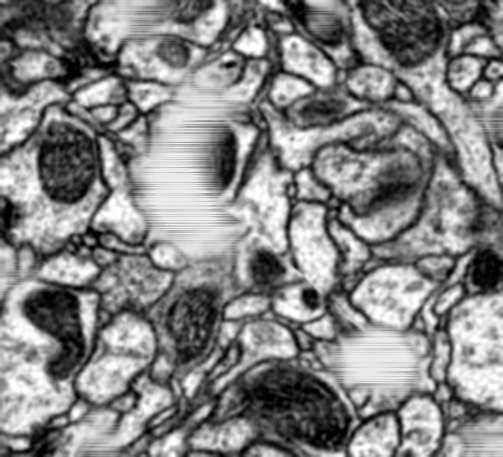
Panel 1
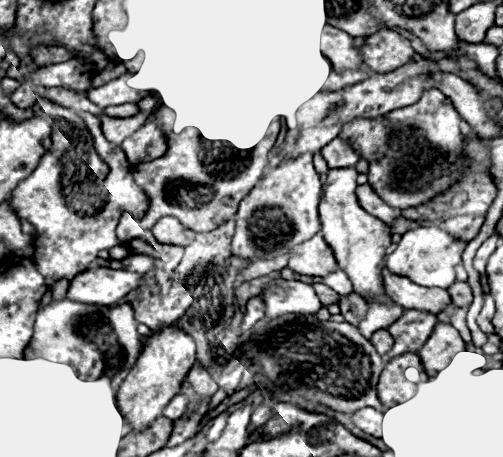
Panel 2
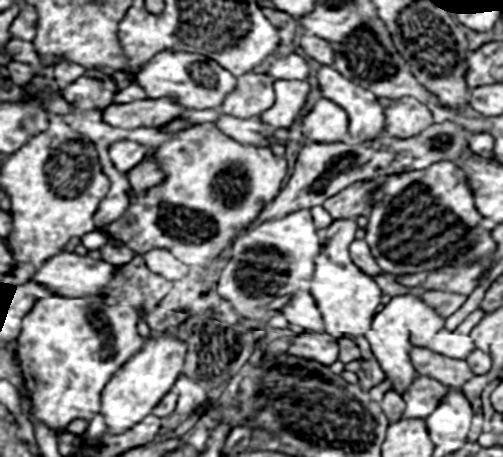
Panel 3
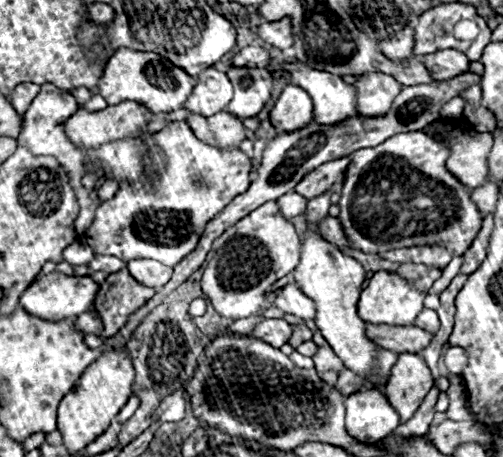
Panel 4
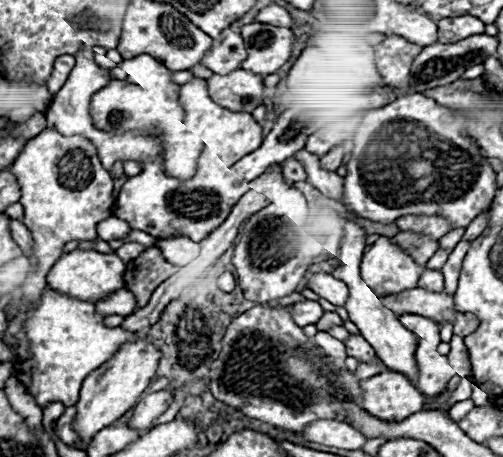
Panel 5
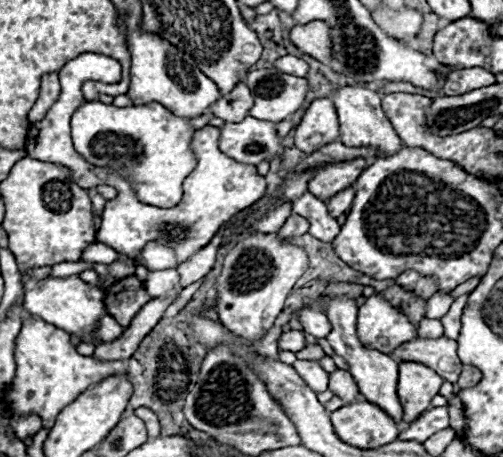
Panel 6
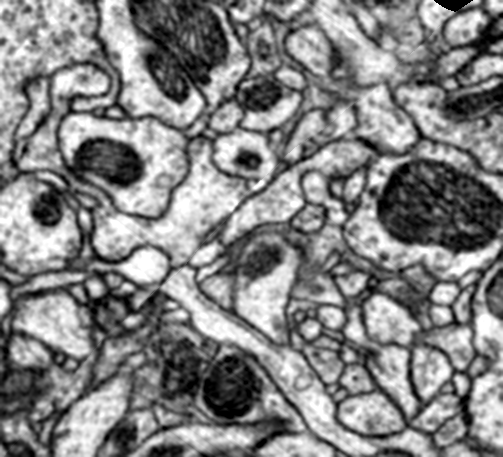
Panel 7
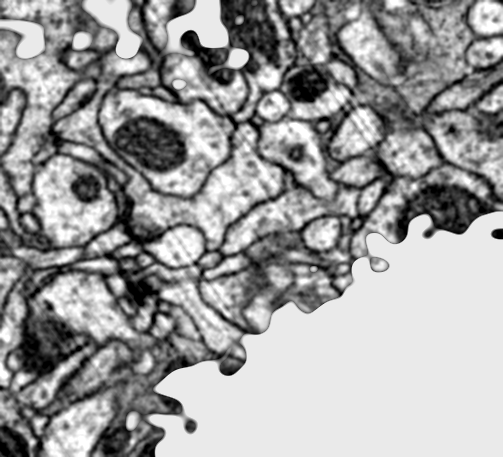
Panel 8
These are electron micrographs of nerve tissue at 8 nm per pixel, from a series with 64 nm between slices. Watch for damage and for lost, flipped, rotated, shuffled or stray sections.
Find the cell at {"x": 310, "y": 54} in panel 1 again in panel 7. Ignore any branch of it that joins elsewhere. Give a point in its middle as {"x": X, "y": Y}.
{"x": 388, "y": 127}

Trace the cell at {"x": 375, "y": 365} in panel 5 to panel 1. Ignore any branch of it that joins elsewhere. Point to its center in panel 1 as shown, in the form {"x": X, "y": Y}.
{"x": 359, "y": 395}

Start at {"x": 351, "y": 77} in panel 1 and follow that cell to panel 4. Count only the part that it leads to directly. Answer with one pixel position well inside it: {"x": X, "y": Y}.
{"x": 374, "y": 92}

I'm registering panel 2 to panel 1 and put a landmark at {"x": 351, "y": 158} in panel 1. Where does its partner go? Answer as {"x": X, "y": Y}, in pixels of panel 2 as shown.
{"x": 371, "y": 124}

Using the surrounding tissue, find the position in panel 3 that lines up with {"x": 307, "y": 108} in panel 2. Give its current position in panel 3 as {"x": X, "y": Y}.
{"x": 315, "y": 157}

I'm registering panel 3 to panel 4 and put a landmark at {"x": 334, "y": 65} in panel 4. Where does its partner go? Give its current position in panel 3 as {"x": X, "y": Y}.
{"x": 378, "y": 87}

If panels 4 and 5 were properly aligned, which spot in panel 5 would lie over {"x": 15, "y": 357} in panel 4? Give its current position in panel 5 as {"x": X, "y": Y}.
{"x": 41, "y": 329}

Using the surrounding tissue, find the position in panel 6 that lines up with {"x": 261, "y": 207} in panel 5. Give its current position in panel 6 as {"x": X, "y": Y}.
{"x": 242, "y": 234}

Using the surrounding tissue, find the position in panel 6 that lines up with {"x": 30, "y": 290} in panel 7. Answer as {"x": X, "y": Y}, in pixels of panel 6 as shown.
{"x": 42, "y": 279}

